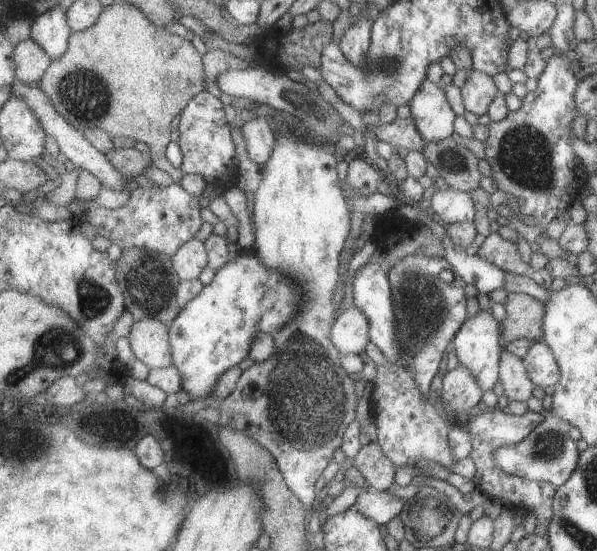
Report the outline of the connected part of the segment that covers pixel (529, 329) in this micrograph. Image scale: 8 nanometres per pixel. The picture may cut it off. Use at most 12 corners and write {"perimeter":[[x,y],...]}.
{"perimeter":[[507,292],[500,341],[541,341],[543,305]]}

